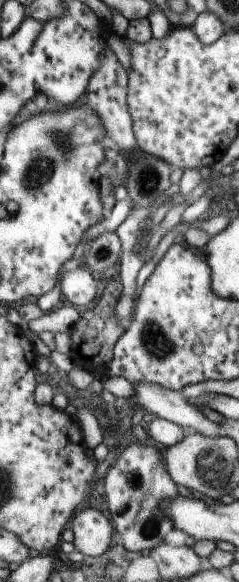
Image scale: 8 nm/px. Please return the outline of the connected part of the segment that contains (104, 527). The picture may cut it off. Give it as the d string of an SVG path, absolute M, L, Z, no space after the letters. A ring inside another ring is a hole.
M86 505L79 509L78 514L73 514L68 522L68 527L72 530L72 535L74 535L74 540L72 540L74 550L82 553L84 556L100 556L110 546L113 527L106 519L106 516L102 516L100 510Z

